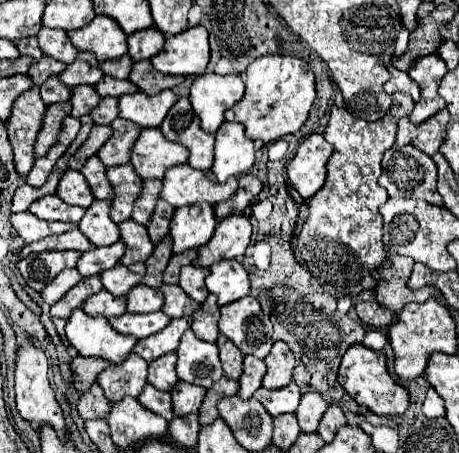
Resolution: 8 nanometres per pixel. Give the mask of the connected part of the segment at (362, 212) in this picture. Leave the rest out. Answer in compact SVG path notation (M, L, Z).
M393 94L389 114L377 122L353 118L345 108L331 108L325 140L333 144L335 152L327 164L325 186L309 200L309 218L297 236L297 250L309 272L319 278L321 284L329 284L345 296L377 288L371 272L387 258L381 242L383 220L379 206L389 198L385 188L377 184L377 178L381 176L383 152L395 144L397 122L409 116L409 112L413 112L413 100L405 94Z

